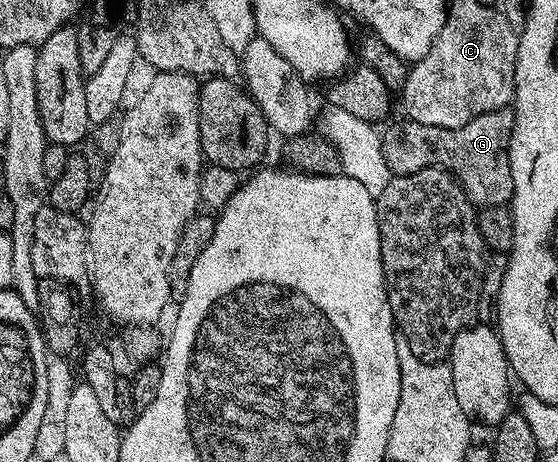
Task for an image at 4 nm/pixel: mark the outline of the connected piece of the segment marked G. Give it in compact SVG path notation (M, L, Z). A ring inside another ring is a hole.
M497 109L474 117L461 128L438 128L404 119L382 133L382 152L392 175L411 175L425 167L439 166L450 171L476 208L510 203L513 192L508 145L511 142L515 114L512 109Z

